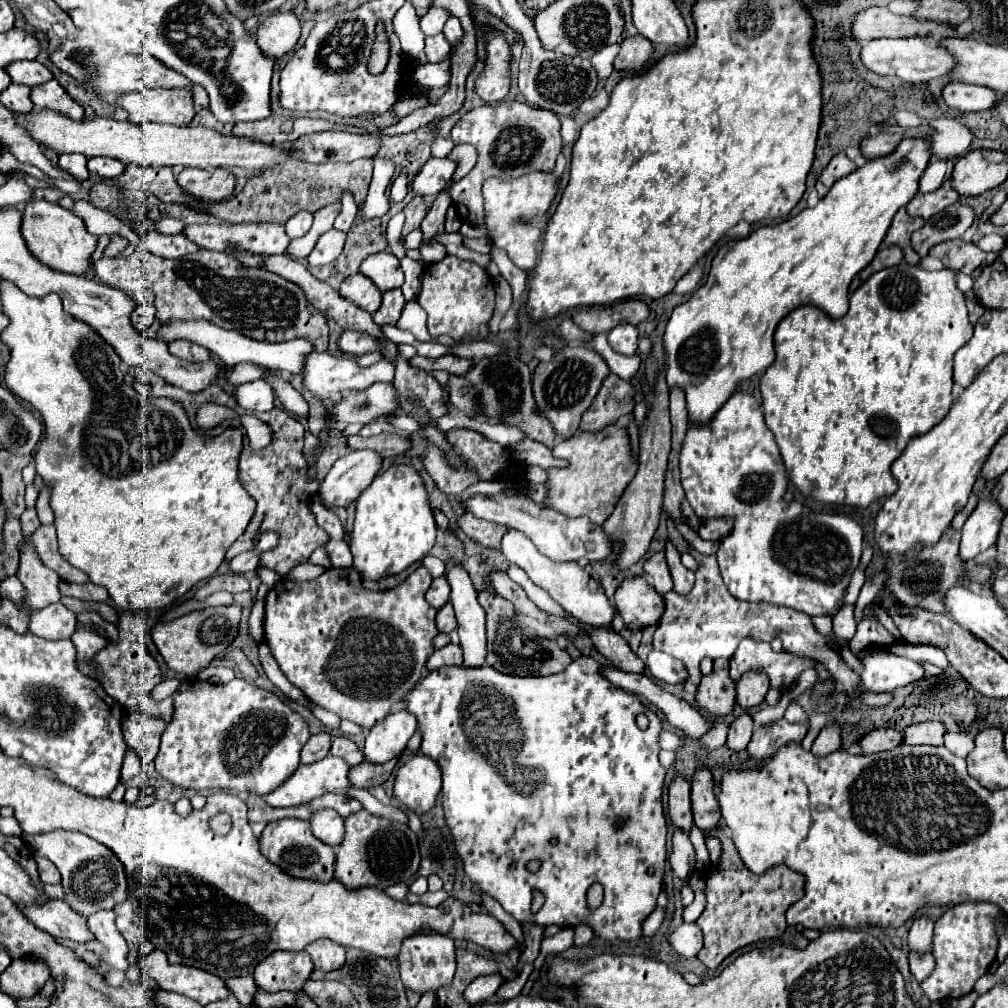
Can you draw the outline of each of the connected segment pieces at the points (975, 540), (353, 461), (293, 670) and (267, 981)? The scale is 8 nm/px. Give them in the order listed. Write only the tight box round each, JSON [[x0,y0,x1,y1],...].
[[961,497,1005,561],[319,449,383,507],[265,567,439,731],[255,951,313,991]]

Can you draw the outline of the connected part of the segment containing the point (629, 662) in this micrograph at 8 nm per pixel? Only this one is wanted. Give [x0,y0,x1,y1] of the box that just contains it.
[587,629,645,673]

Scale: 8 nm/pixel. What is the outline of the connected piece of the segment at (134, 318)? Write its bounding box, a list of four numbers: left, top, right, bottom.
[131,303,155,333]

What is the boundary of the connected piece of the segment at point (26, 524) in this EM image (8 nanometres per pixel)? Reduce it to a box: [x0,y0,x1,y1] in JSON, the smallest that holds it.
[21,507,39,537]

